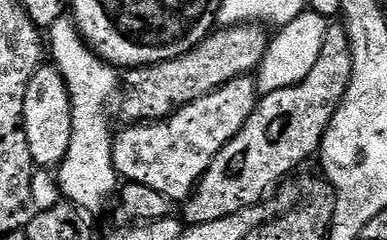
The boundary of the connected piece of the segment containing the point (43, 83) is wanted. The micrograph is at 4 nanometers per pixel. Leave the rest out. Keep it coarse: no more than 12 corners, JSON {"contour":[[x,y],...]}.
{"contour":[[54,65],[30,77],[24,132],[37,168],[59,168],[72,102]]}

